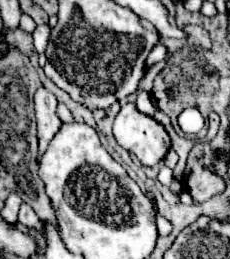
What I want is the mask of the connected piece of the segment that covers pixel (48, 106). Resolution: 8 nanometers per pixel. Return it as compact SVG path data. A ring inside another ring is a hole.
M40 87L34 93L34 111L36 111L40 153L46 151L48 143L52 141L56 131L60 131L60 127L62 127L62 121L60 121L58 113L56 113L56 107L58 107L58 101L56 101L54 93L48 91L46 87Z

